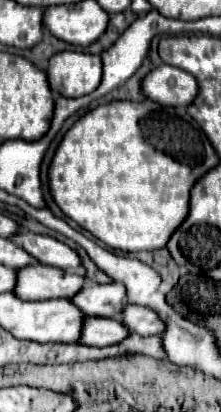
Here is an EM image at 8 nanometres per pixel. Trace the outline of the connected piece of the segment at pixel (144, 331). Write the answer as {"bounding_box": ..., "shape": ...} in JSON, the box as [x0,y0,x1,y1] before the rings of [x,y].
{"bounding_box":[121,304,165,336],"shape":[[[125,304],[121,316],[123,316],[125,328],[129,328],[129,332],[135,332],[141,336],[161,334],[165,330],[165,324],[159,320],[159,316],[151,308]]]}

